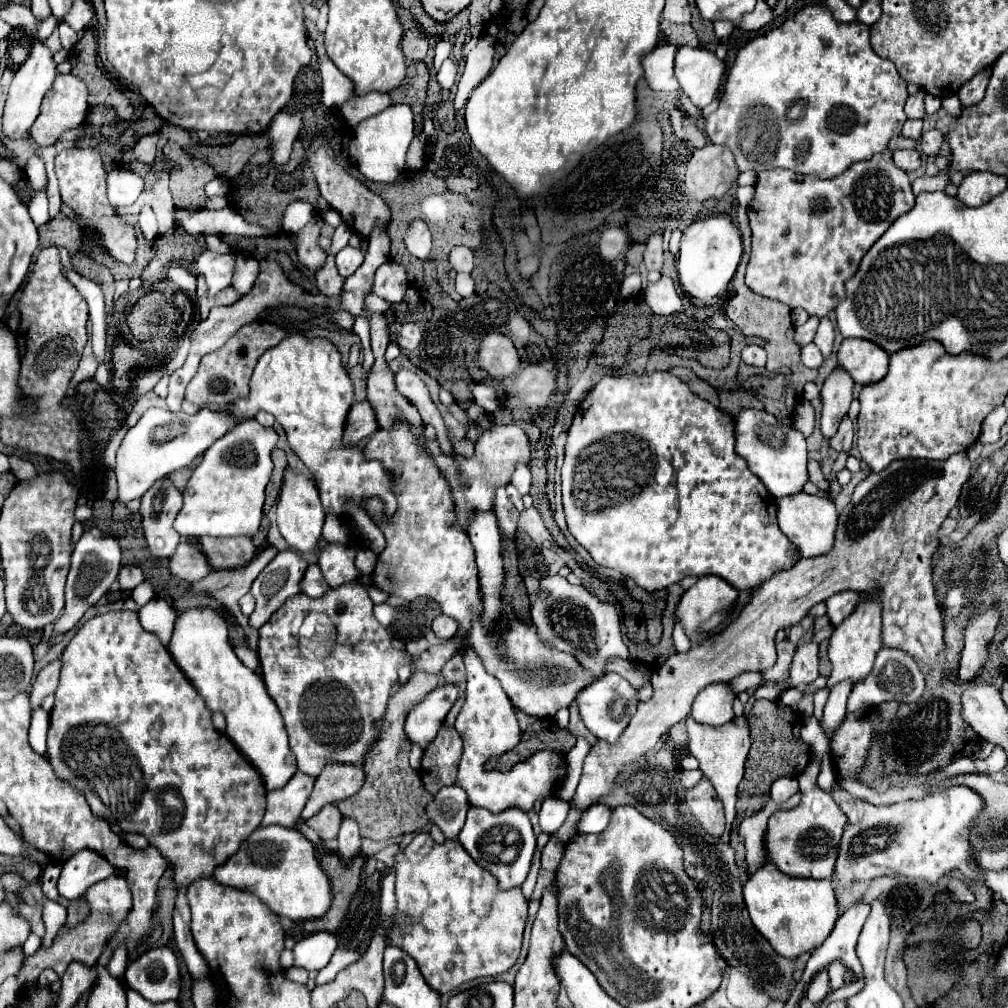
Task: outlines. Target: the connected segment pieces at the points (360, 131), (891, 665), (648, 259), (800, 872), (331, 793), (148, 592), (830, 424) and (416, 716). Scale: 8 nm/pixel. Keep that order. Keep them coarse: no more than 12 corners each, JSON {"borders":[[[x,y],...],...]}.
{"borders":[[[410,105],[354,127],[348,151],[366,179],[392,183],[414,139]],[[882,647],[856,683],[848,711],[864,703],[912,703],[924,691],[918,663]],[[660,233],[646,241],[643,262],[661,271],[664,249]],[[814,715],[802,801],[770,817],[768,861],[830,879],[848,817],[816,777],[830,741]],[[326,763],[302,817],[352,797],[364,785],[362,765]],[[142,581],[132,599],[142,607],[154,597],[152,585]],[[836,365],[824,381],[820,429],[836,435],[848,413],[852,377]],[[456,685],[430,691],[406,719],[422,749],[458,699]]]}

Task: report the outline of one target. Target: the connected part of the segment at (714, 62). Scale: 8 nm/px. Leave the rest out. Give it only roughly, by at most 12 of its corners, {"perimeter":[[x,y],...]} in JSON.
{"perimeter":[[678,47],[676,77],[704,109],[718,95],[724,61]]}

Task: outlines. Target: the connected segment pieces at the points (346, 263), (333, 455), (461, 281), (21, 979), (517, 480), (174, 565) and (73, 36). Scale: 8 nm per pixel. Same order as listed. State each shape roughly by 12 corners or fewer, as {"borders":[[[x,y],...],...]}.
{"borders":[[[354,247],[336,253],[336,267],[344,279],[362,265],[364,253]],[[288,335],[258,359],[238,421],[276,417],[316,475],[326,513],[392,475],[342,447],[352,383],[322,337]],[[458,273],[456,291],[462,297],[474,295],[474,281]],[[120,875],[84,893],[88,923],[62,931],[28,955],[16,979],[32,985],[44,969],[62,975],[72,961],[92,967],[132,907]],[[526,465],[514,471],[510,483],[526,495],[530,489],[530,469]],[[180,543],[170,571],[184,581],[200,581],[214,569],[192,543]],[[60,23],[60,41],[70,51],[78,33],[68,23]]]}

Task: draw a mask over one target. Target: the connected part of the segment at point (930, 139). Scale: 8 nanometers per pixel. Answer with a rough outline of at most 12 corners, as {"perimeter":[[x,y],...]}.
{"perimeter":[[938,129],[922,133],[922,153],[938,155],[944,135]]}

